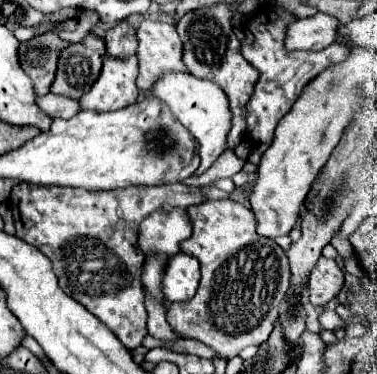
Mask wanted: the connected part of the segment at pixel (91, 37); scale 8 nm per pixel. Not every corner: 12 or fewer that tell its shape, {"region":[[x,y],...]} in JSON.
{"region":[[105,42],[63,48],[51,92],[79,98],[99,78]]}

